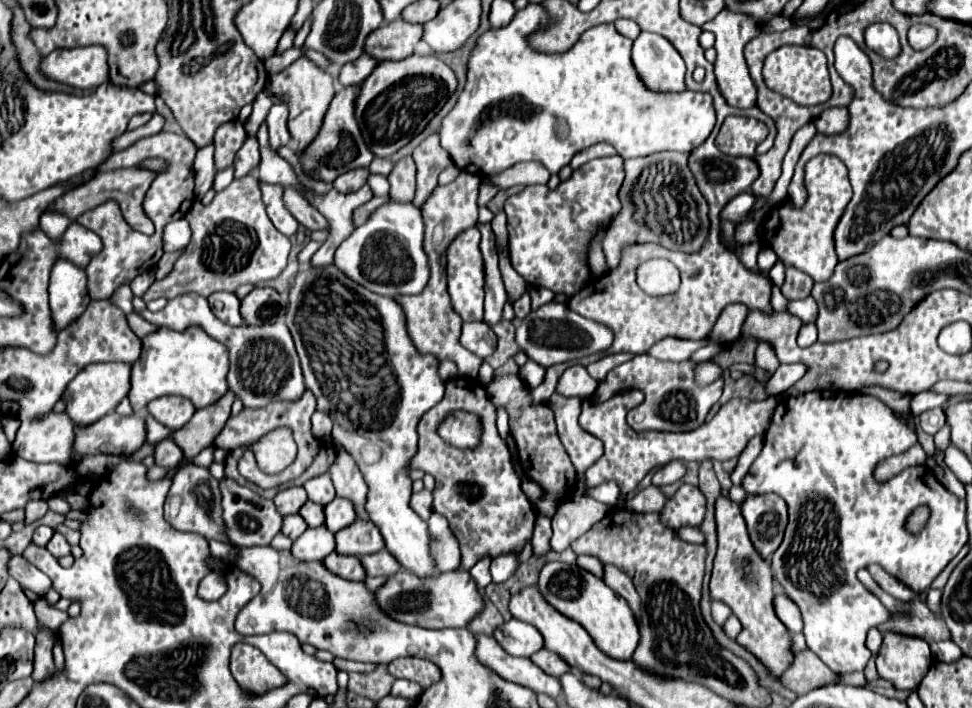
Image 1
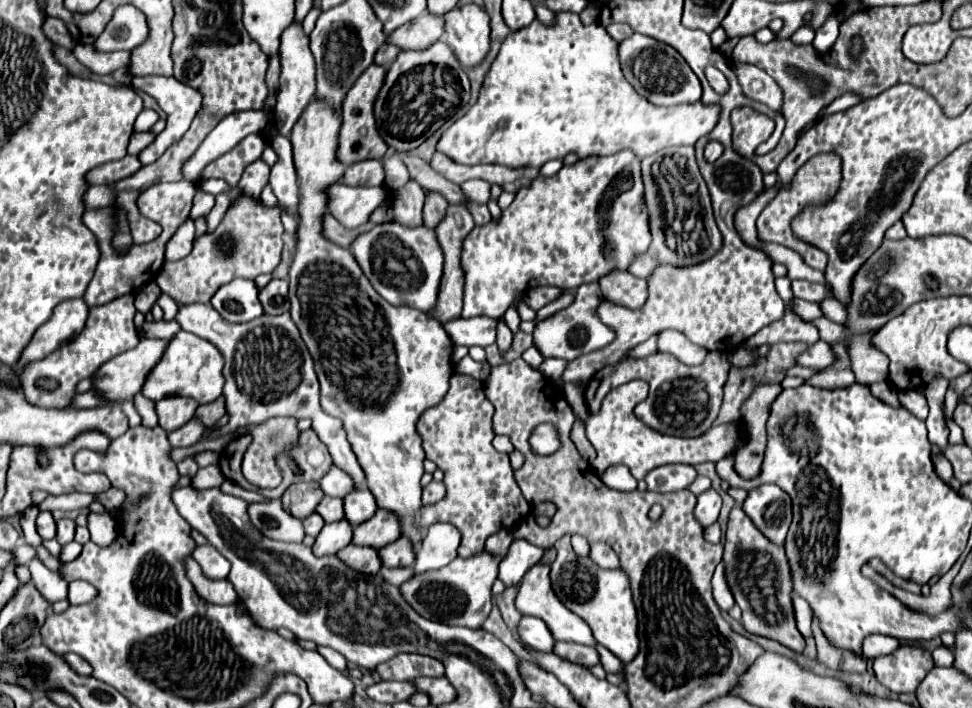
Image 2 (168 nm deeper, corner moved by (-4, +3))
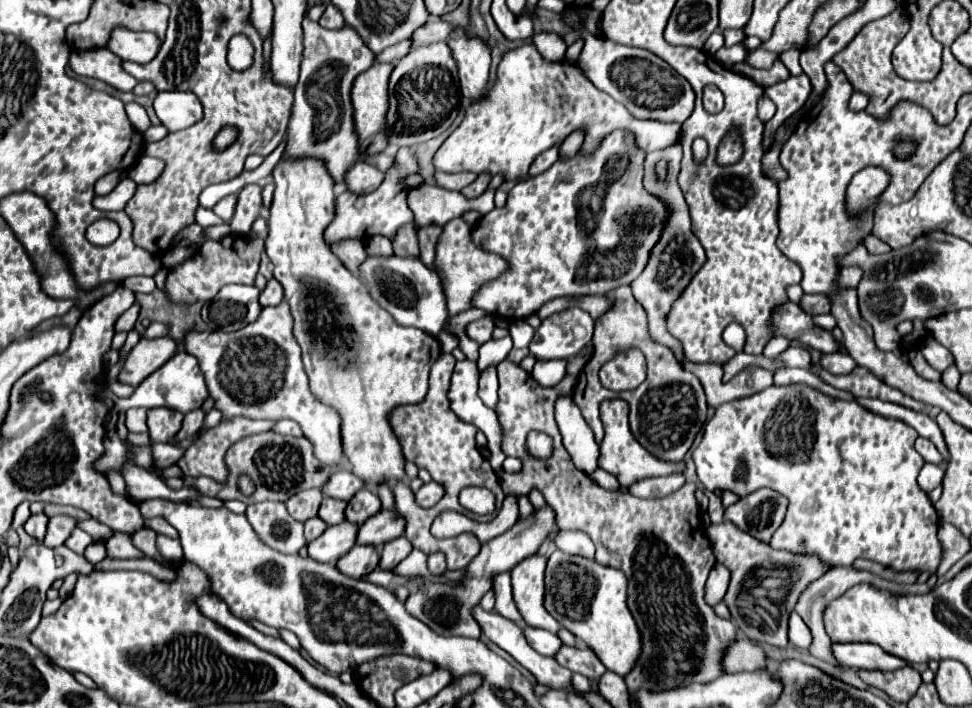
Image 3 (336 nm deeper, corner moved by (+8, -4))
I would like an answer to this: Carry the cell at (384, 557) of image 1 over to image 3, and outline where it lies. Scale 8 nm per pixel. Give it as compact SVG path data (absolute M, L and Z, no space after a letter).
M400 536L392 542L386 542L382 548L382 556L380 556L380 568L382 570L394 570L412 550L412 544Z

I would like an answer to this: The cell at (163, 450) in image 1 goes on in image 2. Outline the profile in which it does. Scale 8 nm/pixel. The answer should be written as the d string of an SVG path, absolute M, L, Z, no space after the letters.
M192 419L184 427L168 433L168 439L170 439L170 443L174 447L190 447L190 445L194 445L202 437L204 429L206 427L204 427L204 423L200 419Z

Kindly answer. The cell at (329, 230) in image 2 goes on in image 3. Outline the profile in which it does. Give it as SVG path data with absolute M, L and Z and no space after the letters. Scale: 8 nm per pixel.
M350 238L350 240L340 240L330 244L330 250L342 260L342 264L352 272L358 274L358 266L364 262L366 258L366 246L362 240L358 238Z

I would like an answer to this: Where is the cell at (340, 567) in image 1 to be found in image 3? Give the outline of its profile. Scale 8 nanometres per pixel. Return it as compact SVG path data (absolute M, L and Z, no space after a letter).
M356 546L338 560L336 568L352 578L364 578L378 566L378 552L374 546Z

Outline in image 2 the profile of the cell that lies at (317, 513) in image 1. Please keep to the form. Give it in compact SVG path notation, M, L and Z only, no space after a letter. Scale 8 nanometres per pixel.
M324 497L316 509L318 515L324 517L326 523L334 523L344 519L344 499L336 499L336 497Z

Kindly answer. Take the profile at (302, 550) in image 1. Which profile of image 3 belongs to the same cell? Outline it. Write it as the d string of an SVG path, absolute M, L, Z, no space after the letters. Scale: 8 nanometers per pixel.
M348 522L328 526L322 536L308 544L308 556L316 562L336 564L336 560L356 544L356 532L358 526Z

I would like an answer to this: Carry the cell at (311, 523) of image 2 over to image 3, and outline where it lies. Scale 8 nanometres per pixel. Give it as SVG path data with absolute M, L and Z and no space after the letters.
M310 518L310 520L306 520L306 522L304 522L304 538L306 538L306 542L316 540L326 528L328 528L328 526L326 526L320 518Z

